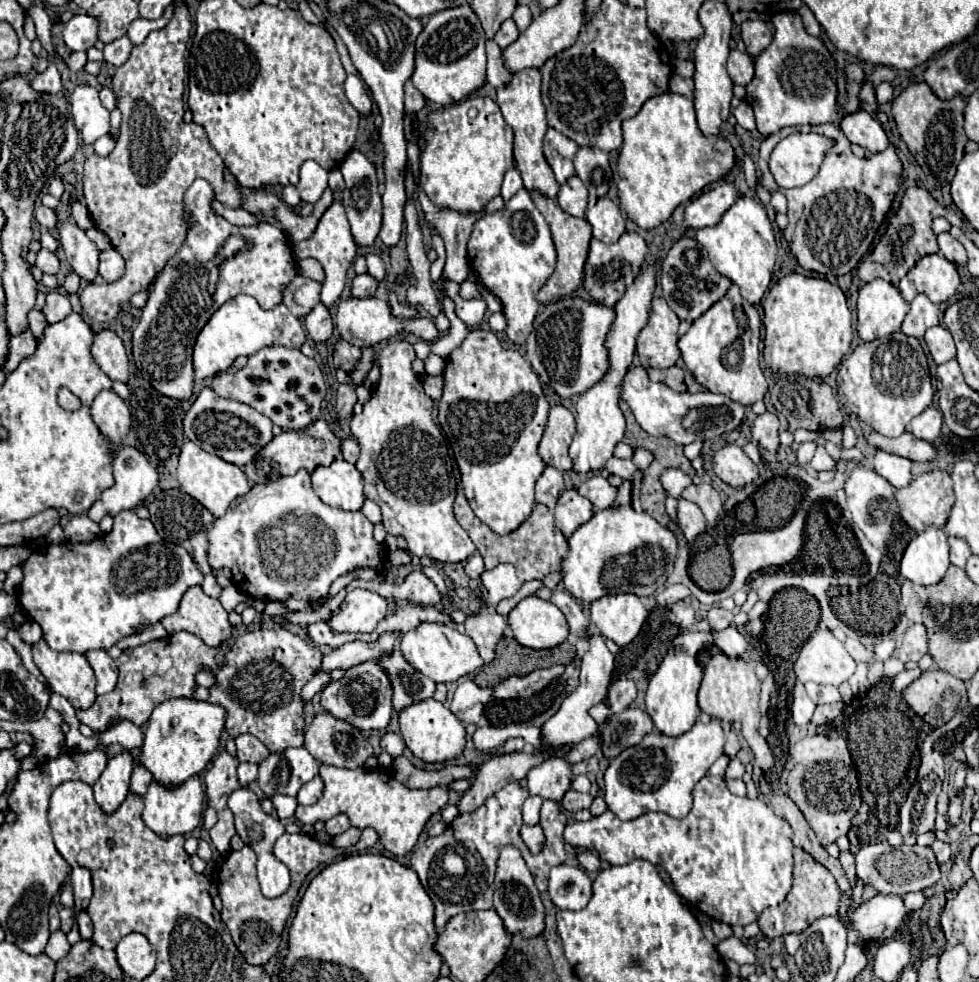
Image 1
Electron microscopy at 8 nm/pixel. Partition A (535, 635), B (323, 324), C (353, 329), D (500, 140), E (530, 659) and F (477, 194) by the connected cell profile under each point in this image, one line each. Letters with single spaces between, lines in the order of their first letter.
A
B
C
D F
E

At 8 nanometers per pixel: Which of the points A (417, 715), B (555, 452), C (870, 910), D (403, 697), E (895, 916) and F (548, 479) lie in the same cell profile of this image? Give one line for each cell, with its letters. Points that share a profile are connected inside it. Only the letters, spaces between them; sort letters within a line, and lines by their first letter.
A
B
C E
D
F

